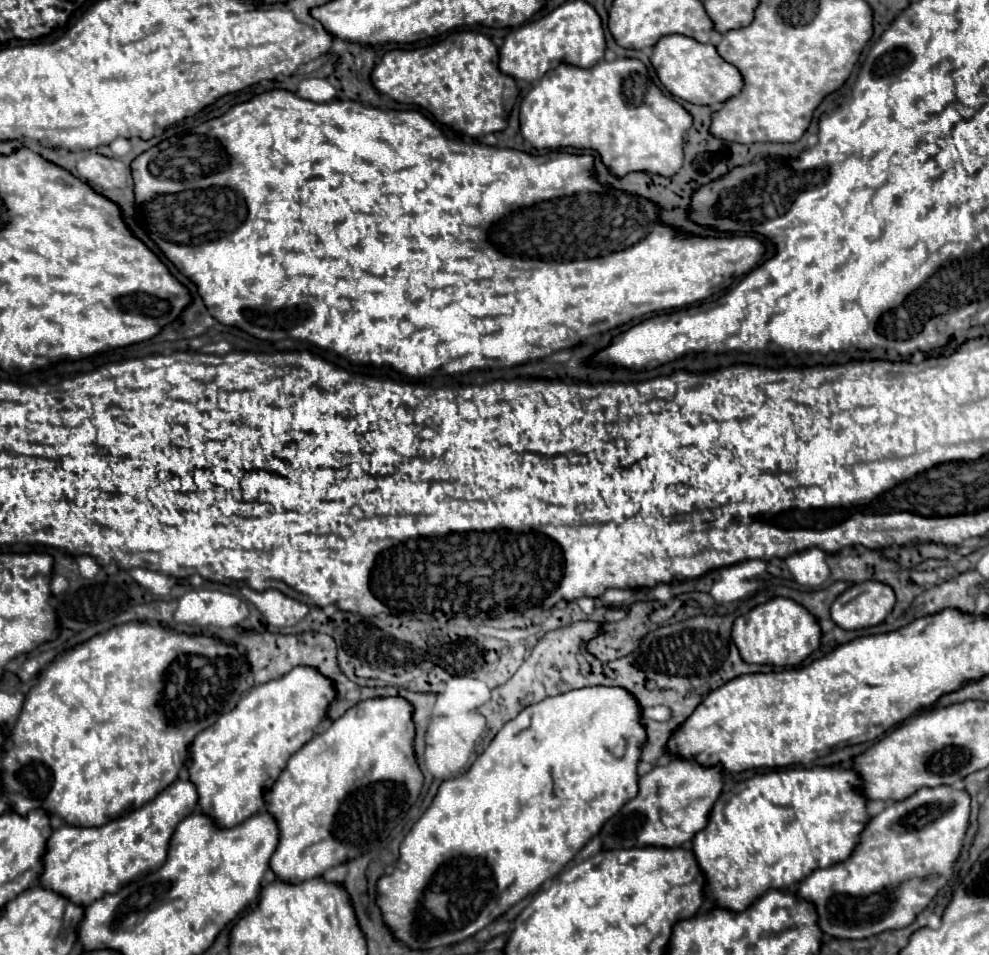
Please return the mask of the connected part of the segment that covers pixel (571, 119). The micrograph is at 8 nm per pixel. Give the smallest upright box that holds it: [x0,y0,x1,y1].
[520,58,692,176]

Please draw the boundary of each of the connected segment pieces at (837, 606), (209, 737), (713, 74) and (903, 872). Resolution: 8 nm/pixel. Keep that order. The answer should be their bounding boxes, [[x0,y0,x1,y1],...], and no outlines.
[[832,580,894,630],[190,666,338,828],[652,34,744,106],[798,786,970,938]]

